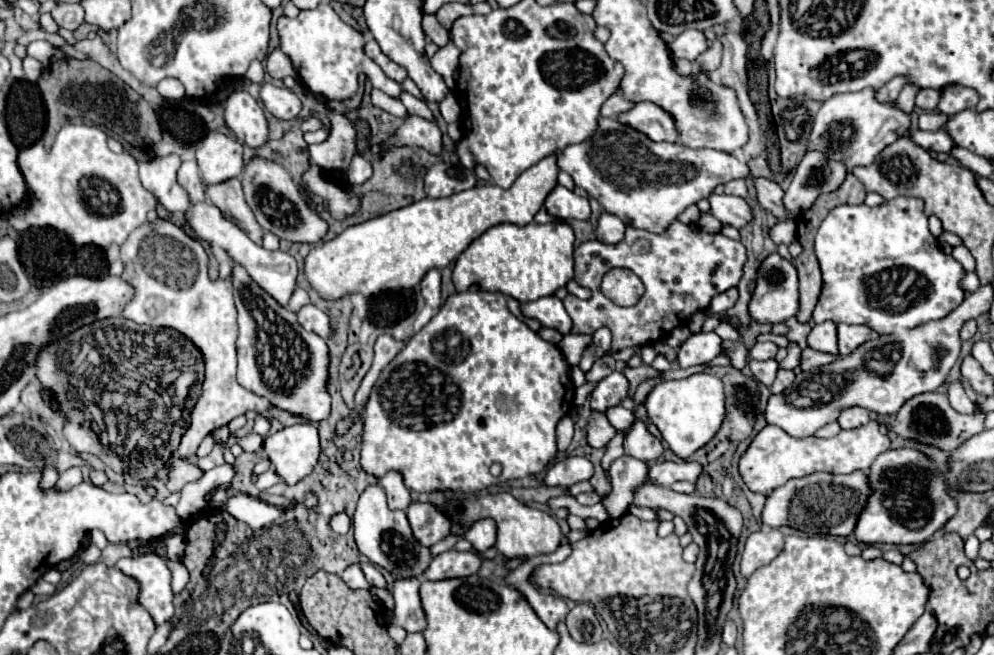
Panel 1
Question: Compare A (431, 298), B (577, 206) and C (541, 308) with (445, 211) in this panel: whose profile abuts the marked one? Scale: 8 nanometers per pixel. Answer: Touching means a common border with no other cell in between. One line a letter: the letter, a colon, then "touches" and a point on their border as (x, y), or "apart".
A: touches (426, 272)
B: touches (548, 195)
C: apart

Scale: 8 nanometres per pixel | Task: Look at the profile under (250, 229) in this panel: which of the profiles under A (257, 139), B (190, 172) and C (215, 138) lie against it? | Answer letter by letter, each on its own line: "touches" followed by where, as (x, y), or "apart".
A: apart
B: touches (204, 191)
C: touches (221, 181)

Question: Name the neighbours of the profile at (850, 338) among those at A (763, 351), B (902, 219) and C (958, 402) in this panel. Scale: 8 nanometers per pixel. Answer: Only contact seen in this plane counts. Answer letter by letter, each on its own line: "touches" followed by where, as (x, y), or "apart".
A: apart
B: touches (861, 324)
C: apart

